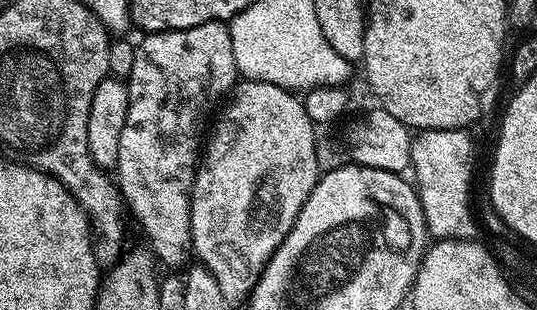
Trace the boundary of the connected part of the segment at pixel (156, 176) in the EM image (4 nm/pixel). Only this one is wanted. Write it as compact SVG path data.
M224 22L204 23L178 31L154 31L144 38L142 43L136 44L135 65L131 65L131 73L127 77L127 125L123 125L123 133L119 136L115 182L121 189L128 214L137 218L142 233L149 238L152 258L157 258L165 267L184 268L193 255L191 197L203 154L203 140L211 123L209 114L221 98L224 100L232 92L239 72L231 49L231 33Z

